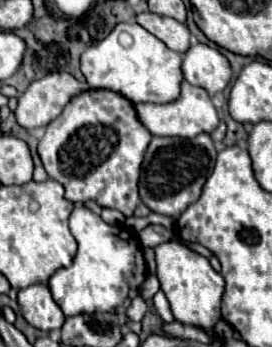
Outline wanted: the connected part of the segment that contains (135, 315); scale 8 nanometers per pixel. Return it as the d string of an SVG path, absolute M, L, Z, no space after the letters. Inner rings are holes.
M138 295L138 297L132 299L130 307L126 309L126 317L128 317L130 321L142 321L144 313L146 313L146 303L144 303L144 299Z

